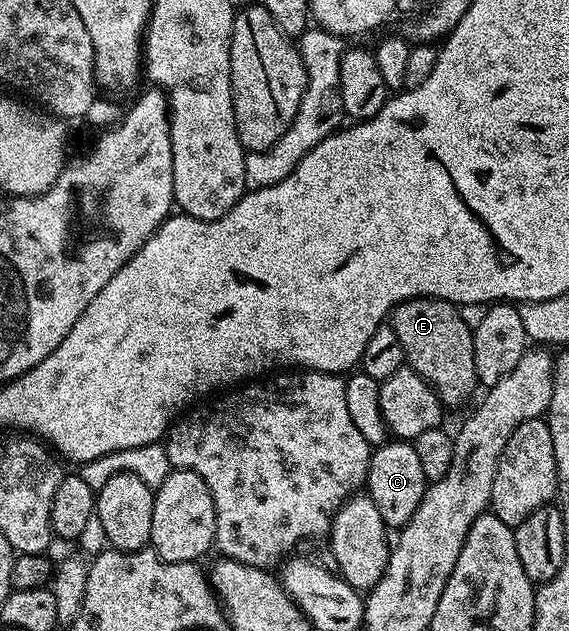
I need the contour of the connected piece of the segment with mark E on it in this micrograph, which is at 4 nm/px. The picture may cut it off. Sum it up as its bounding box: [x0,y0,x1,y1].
[390,298,478,408]

